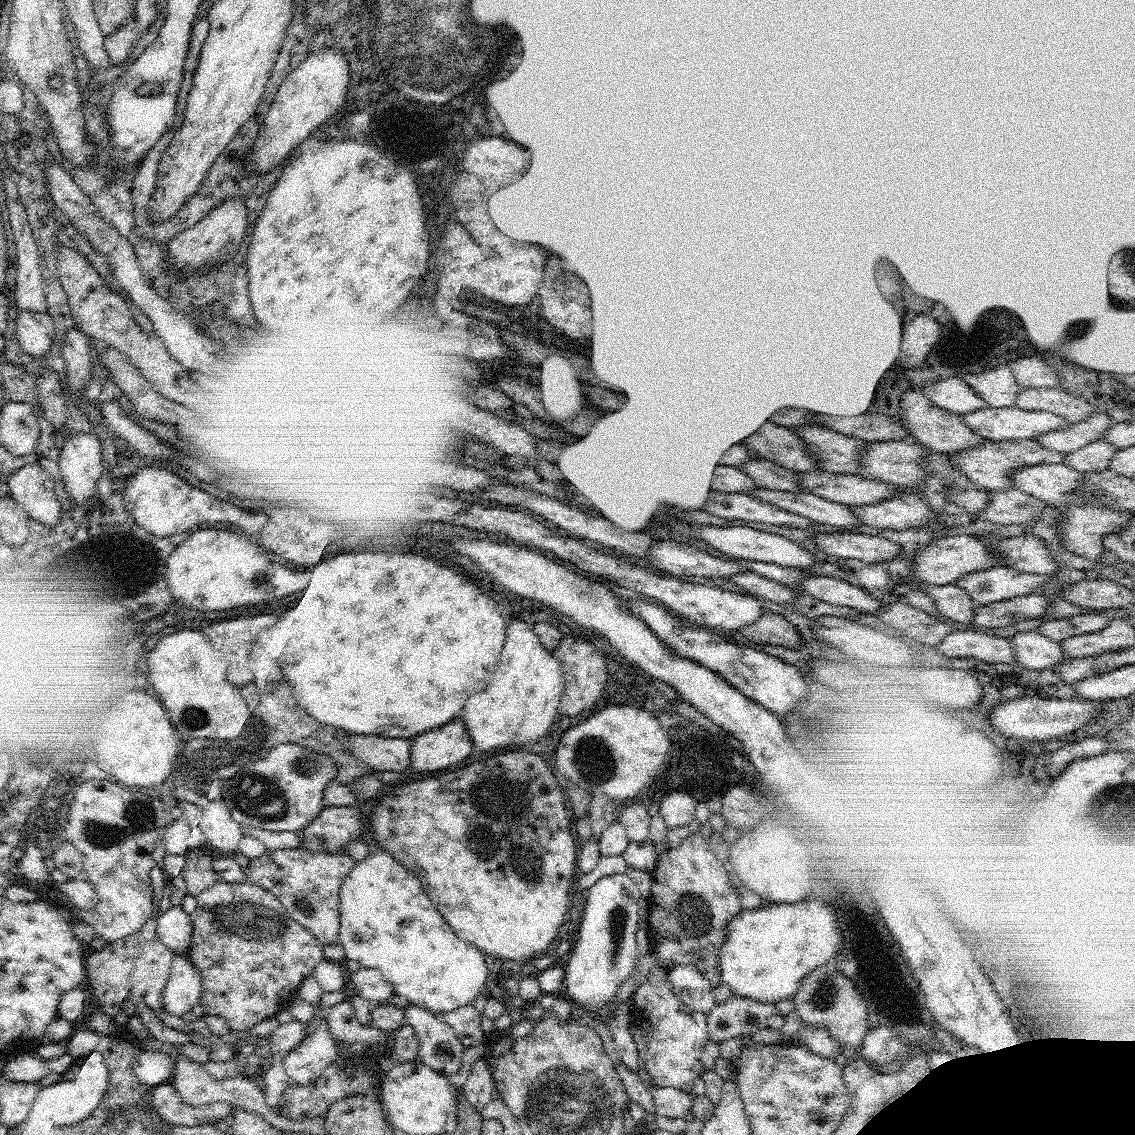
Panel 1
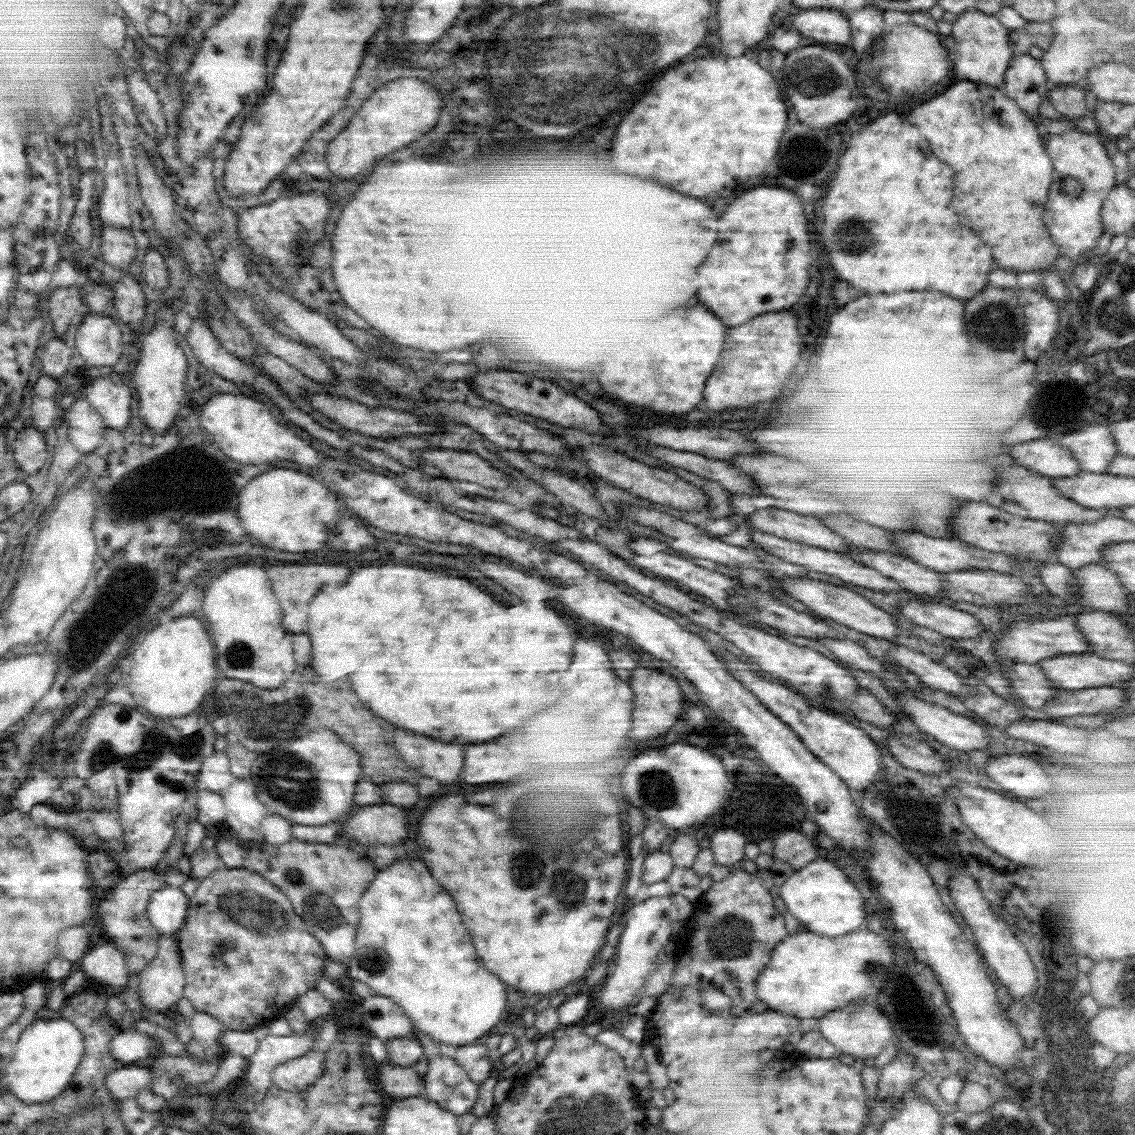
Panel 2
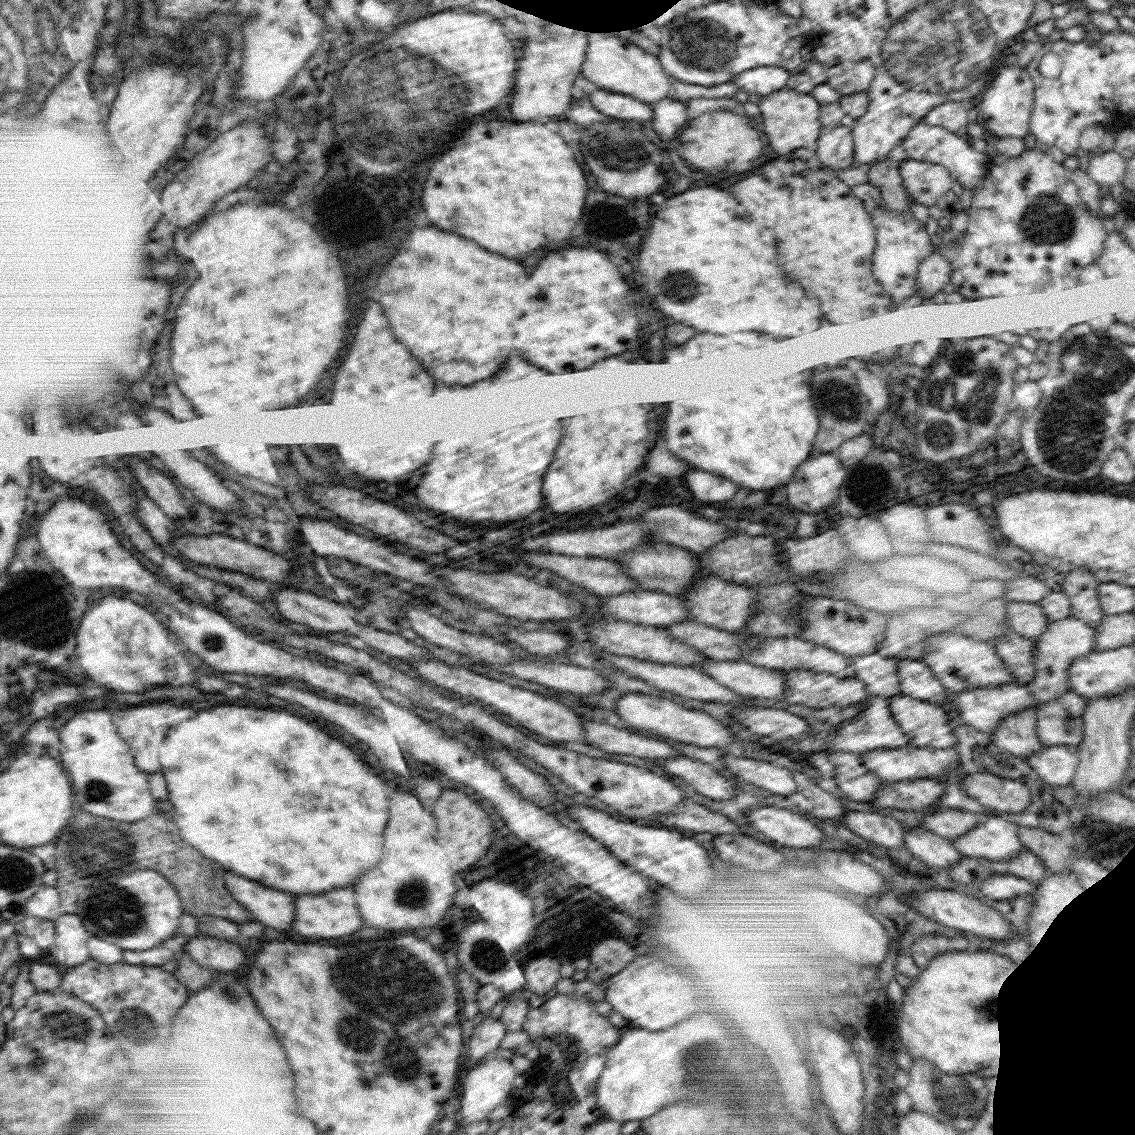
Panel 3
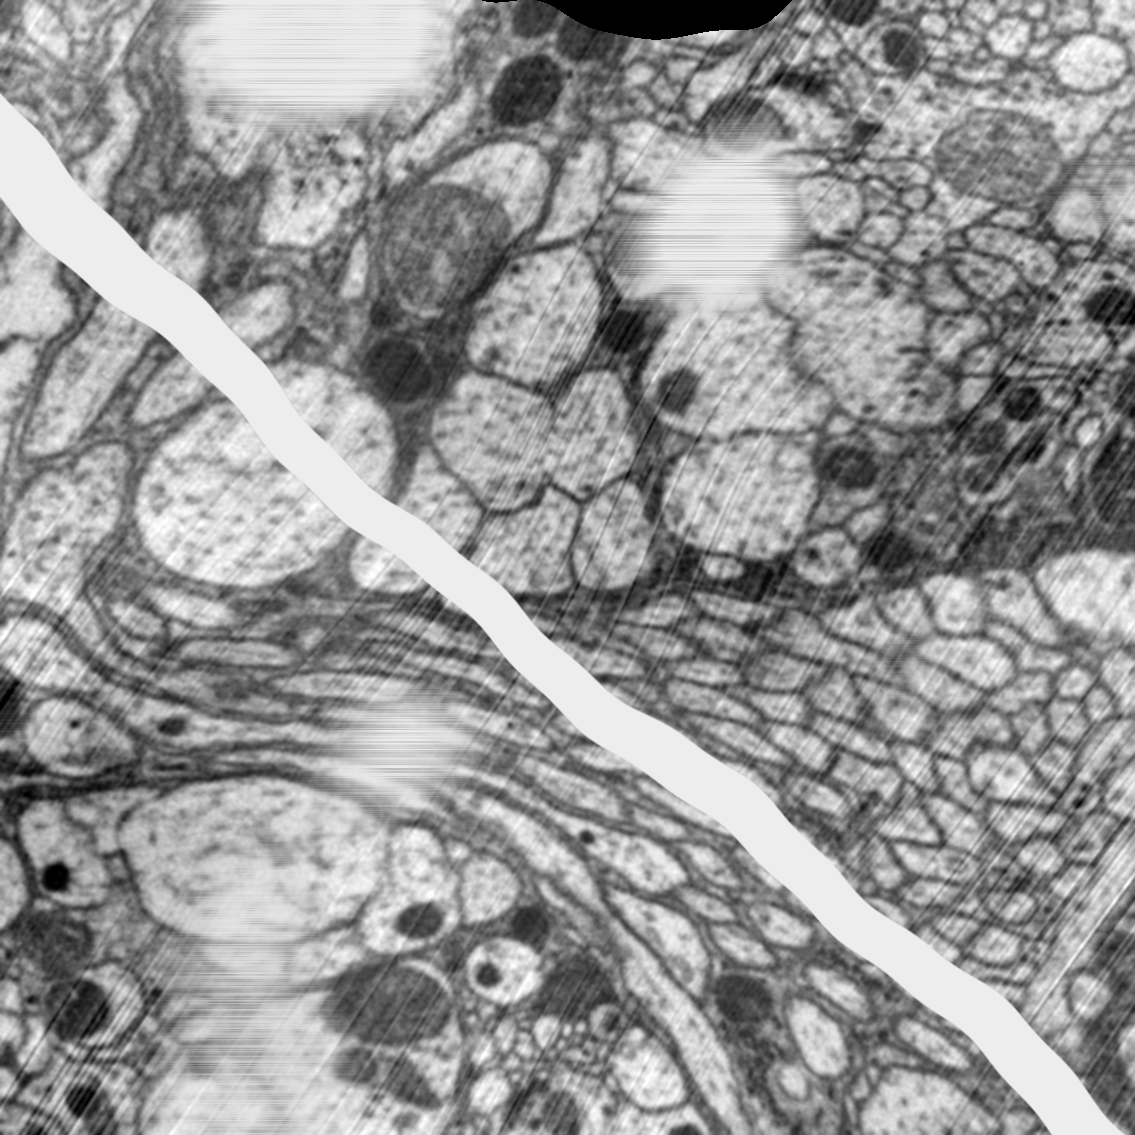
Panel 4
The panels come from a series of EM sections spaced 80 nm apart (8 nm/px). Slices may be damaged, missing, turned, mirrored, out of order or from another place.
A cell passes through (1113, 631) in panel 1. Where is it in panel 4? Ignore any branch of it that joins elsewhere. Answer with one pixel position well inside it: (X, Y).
(993, 945)

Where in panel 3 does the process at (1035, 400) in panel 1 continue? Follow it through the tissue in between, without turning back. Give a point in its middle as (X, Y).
(977, 567)

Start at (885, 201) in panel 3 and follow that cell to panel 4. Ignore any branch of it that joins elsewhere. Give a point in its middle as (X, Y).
(946, 296)

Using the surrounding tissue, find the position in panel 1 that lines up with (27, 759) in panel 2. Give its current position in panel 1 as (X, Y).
(18, 834)

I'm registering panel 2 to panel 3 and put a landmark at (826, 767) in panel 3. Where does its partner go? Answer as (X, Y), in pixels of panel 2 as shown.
(1019, 676)

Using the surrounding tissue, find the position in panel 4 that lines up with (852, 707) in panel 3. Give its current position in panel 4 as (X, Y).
(876, 788)

